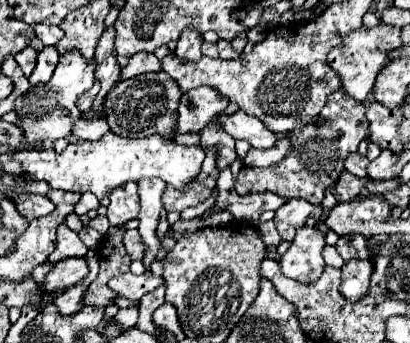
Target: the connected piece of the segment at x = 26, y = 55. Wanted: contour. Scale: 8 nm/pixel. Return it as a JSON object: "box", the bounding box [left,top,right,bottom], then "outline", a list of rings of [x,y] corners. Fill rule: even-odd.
{"box":[16,48,36,76],"outline":[[[24,48],[20,54],[16,54],[16,62],[18,62],[18,66],[22,68],[22,72],[24,72],[24,76],[30,76],[32,74],[32,70],[34,70],[34,66],[36,66],[36,50],[34,48]]]}

